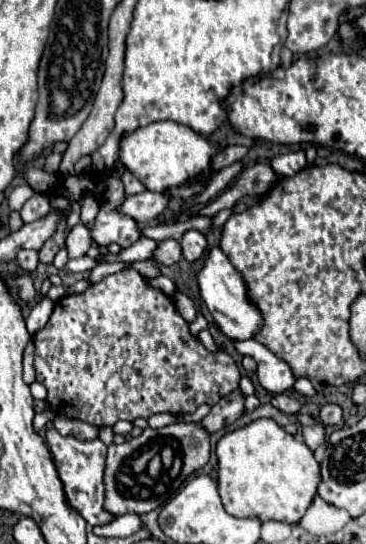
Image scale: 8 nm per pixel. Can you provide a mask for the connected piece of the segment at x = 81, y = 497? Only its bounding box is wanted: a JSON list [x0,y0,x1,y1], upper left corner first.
[45,431,115,527]

